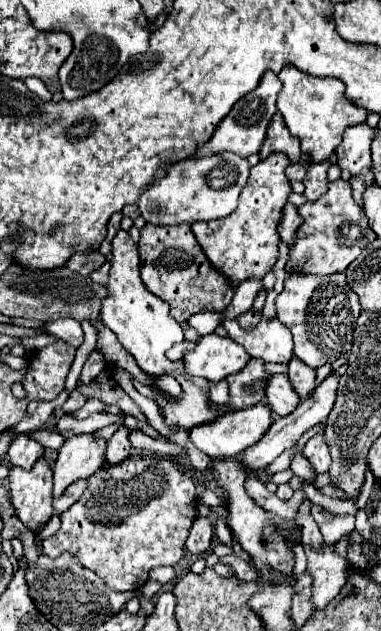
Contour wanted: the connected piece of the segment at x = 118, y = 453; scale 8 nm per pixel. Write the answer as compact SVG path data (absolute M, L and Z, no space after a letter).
M120 427L108 441L106 441L106 463L118 465L130 455L130 443L128 443L128 433L130 429Z

